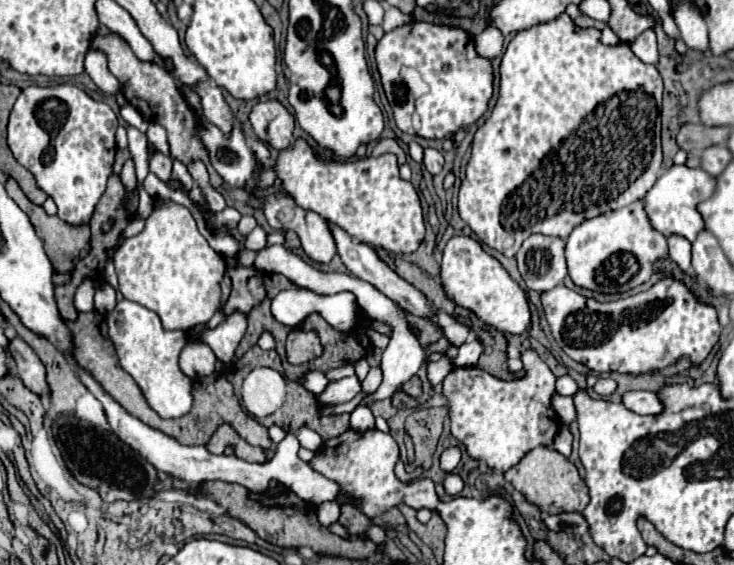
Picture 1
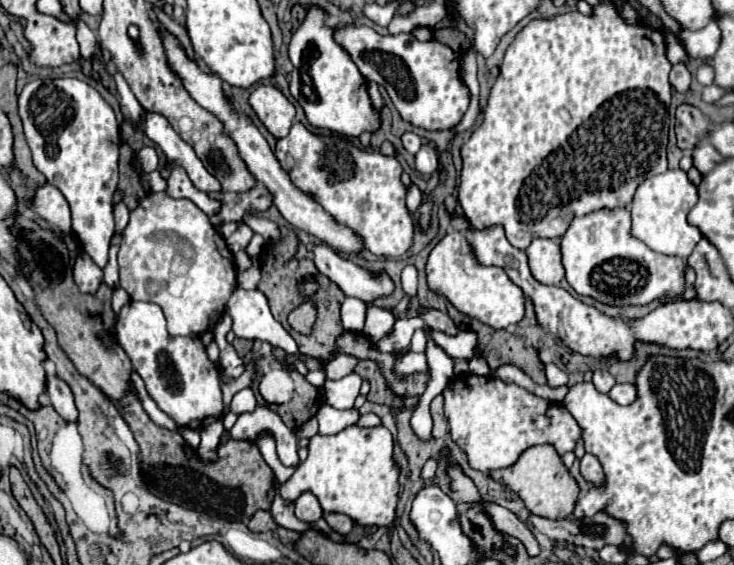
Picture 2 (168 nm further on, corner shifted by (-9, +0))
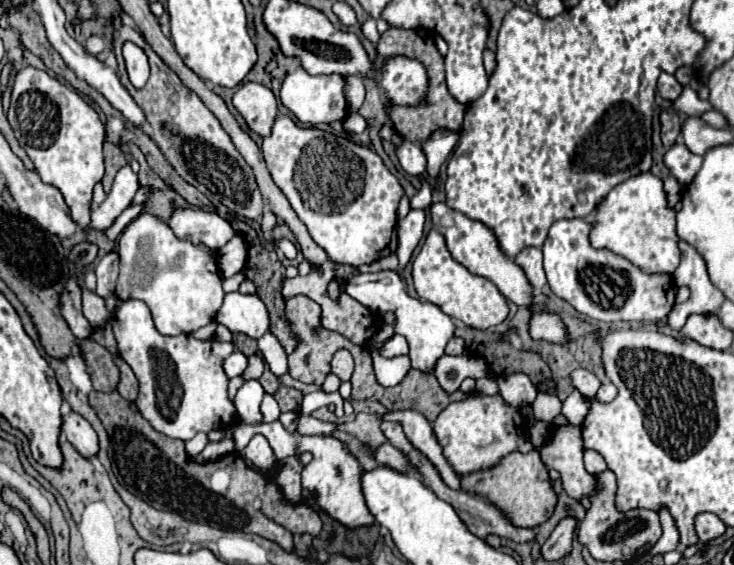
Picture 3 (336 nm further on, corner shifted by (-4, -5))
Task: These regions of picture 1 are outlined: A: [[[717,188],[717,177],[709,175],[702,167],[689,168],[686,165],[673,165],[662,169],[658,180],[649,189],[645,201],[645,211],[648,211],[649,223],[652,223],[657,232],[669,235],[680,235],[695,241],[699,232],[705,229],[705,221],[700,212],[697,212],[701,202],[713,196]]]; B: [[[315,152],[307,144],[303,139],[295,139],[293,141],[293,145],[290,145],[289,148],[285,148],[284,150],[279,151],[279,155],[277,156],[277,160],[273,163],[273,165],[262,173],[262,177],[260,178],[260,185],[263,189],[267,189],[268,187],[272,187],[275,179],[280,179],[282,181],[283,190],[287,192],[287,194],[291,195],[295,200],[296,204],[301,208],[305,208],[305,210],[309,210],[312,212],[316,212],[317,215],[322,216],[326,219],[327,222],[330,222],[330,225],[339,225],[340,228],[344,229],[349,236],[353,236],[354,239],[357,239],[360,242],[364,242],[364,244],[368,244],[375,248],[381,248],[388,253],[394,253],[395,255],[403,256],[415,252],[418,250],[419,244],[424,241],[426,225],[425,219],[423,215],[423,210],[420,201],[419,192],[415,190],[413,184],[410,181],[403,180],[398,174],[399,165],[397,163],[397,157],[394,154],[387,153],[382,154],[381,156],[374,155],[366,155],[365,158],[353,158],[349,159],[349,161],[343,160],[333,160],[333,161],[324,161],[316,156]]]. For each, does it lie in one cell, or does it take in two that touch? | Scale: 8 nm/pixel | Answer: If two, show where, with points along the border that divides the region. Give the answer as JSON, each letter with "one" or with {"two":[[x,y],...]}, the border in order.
{"A":"one","B":"one"}

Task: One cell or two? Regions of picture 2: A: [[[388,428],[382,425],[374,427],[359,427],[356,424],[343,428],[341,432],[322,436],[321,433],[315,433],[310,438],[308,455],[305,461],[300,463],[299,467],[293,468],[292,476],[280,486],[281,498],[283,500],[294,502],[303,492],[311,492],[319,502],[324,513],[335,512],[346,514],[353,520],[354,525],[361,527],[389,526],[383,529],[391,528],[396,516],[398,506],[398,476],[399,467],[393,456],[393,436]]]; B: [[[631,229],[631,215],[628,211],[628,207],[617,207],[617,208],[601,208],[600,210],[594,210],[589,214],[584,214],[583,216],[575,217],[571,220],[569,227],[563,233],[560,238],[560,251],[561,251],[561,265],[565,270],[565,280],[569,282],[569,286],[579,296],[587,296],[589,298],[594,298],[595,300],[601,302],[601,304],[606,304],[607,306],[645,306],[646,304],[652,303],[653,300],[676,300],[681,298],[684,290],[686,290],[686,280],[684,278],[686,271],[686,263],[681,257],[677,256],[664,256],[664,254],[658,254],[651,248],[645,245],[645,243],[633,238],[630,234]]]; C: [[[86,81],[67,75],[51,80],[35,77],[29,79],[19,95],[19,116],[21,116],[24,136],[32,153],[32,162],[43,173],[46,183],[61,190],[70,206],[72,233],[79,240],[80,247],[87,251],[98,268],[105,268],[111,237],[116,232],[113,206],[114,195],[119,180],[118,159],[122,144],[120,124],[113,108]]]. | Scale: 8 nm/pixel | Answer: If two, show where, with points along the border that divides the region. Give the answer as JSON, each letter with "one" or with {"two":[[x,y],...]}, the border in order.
{"A":"one","B":"one","C":"one"}

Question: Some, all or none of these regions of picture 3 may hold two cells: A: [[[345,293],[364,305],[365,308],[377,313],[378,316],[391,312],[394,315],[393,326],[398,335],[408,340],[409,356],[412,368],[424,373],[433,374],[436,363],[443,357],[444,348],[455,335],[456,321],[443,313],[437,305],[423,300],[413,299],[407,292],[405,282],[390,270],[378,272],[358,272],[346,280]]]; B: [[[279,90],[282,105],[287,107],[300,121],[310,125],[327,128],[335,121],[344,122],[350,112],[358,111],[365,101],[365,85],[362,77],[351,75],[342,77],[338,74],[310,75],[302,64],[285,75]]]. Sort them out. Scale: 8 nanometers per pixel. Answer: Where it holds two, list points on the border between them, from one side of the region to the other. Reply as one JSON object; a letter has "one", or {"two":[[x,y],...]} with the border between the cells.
{"A":"one","B":{"two":[[344,77],[344,96],[347,106],[351,111]]}}

